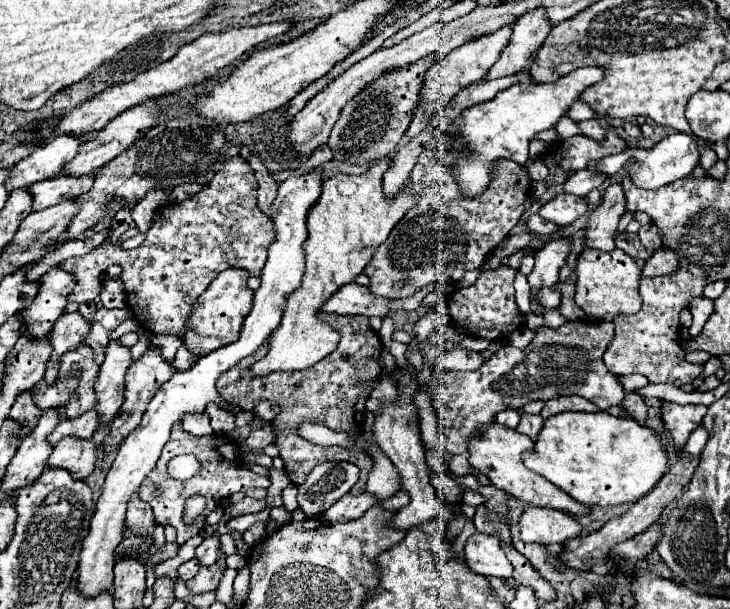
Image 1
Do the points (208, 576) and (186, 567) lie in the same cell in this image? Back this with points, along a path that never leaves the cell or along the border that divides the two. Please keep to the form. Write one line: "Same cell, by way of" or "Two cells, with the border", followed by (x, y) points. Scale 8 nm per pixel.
Two cells, with the border (186, 581), (189, 581), (191, 580), (191, 578), (193, 578), (193, 576), (196, 576), (197, 572), (199, 572), (202, 566)

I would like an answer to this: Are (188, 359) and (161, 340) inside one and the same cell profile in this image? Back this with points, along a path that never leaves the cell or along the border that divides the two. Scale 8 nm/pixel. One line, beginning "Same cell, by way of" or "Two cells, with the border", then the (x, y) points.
Two cells, with the border (173, 361), (175, 359), (178, 349), (182, 344), (184, 344)

